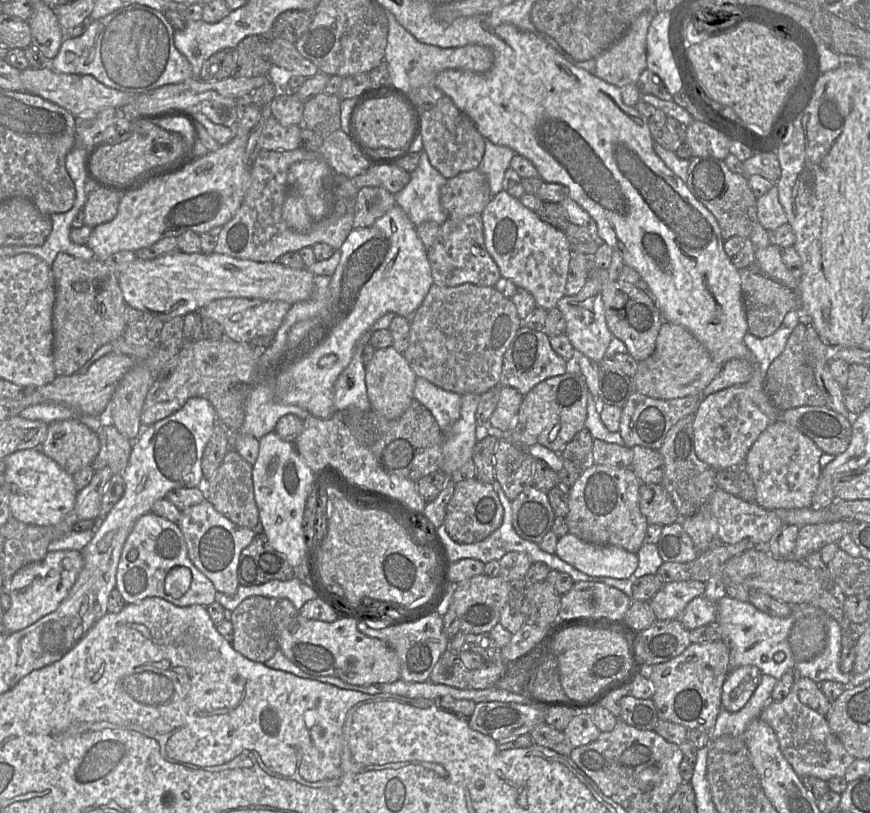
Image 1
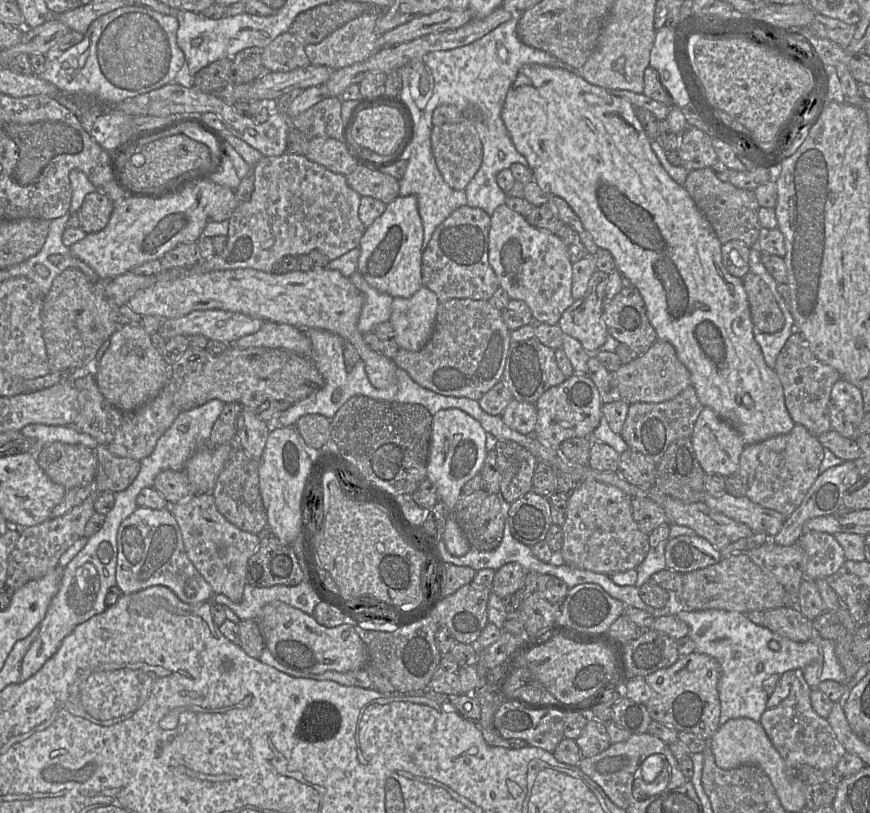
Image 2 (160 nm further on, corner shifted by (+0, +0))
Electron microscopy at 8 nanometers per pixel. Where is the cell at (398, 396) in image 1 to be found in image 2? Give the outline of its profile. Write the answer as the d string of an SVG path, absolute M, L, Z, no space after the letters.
M252 268L186 274L172 280L156 280L151 286L136 292L128 301L129 308L144 316L162 319L179 318L196 310L222 309L239 312L264 322L288 324L305 329L323 329L340 335L357 350L364 362L370 383L377 389L386 389L396 383L396 369L392 358L372 350L358 329L358 319L364 303L362 293L349 277L338 270L312 268L274 274Z

